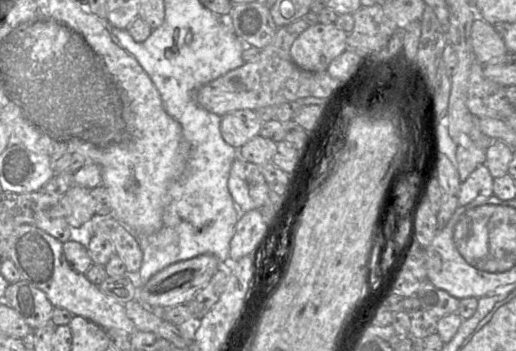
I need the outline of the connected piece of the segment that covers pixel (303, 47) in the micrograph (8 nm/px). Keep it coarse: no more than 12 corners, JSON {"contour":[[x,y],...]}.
{"contour":[[334,23],[308,26],[290,48],[301,69],[324,72],[347,47]]}

